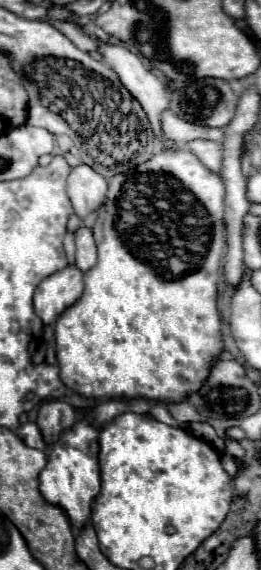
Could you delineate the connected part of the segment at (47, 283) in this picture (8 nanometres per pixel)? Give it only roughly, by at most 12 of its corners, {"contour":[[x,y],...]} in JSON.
{"contour":[[76,265],[48,275],[34,291],[34,311],[50,325],[82,295]]}

